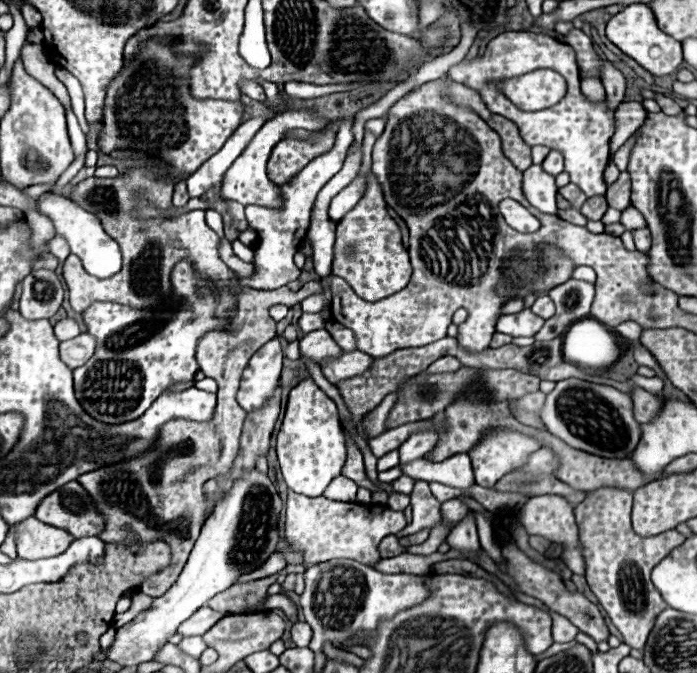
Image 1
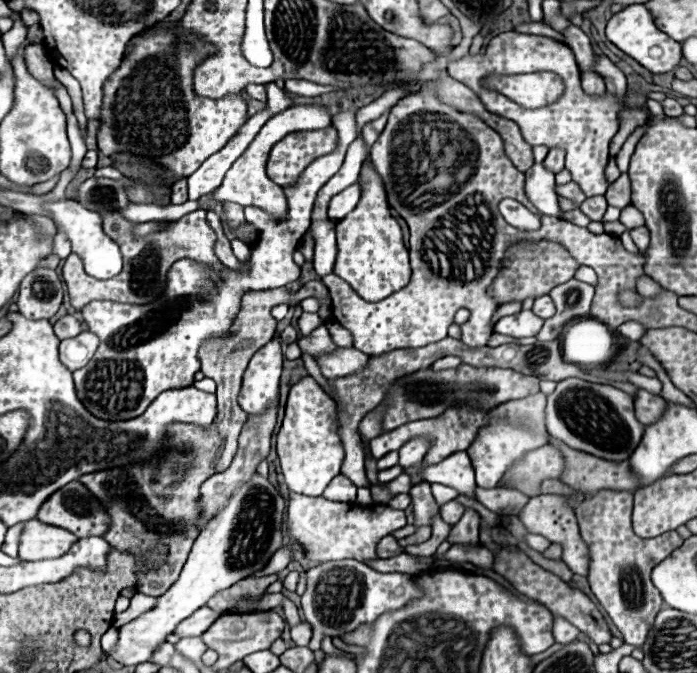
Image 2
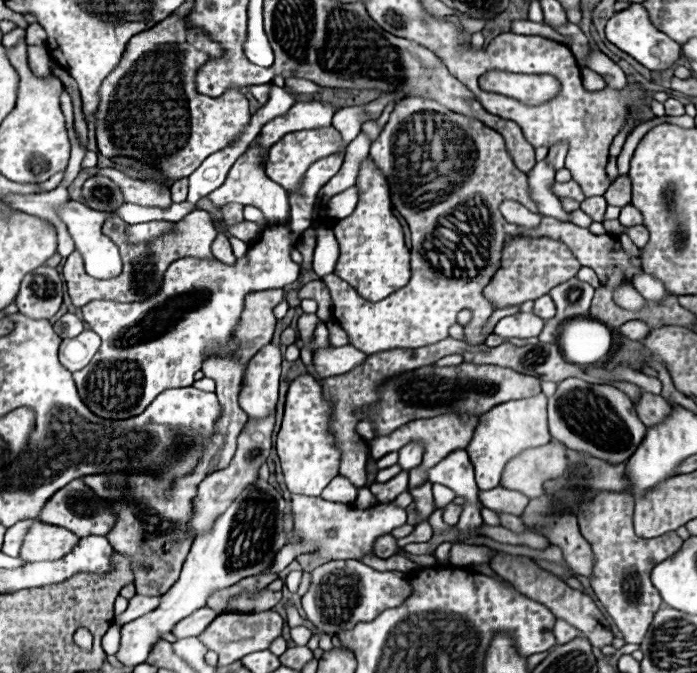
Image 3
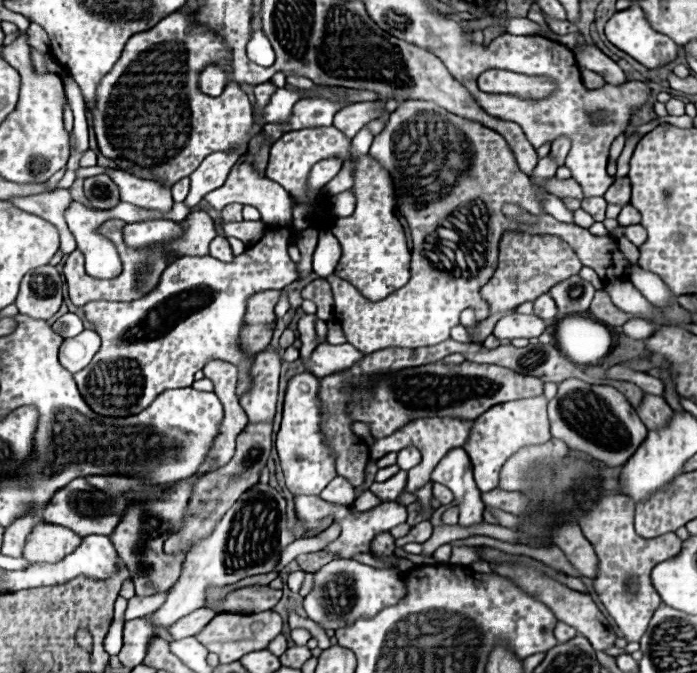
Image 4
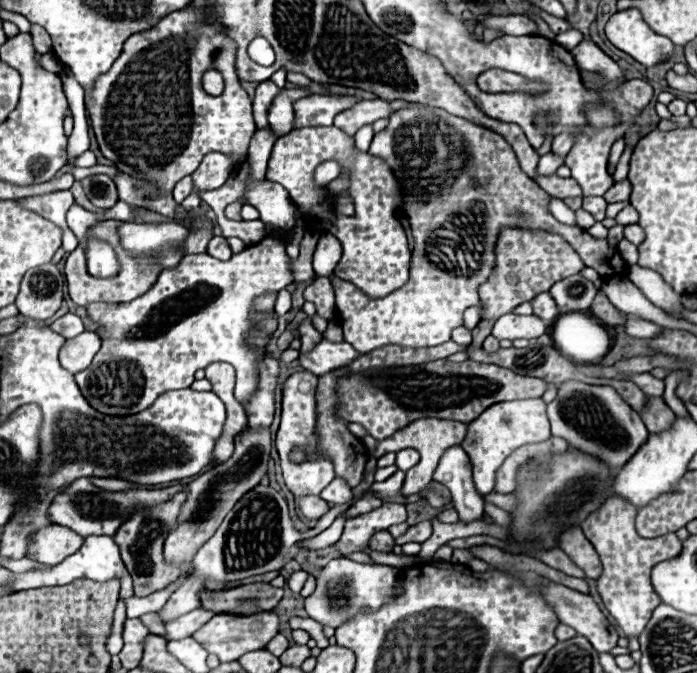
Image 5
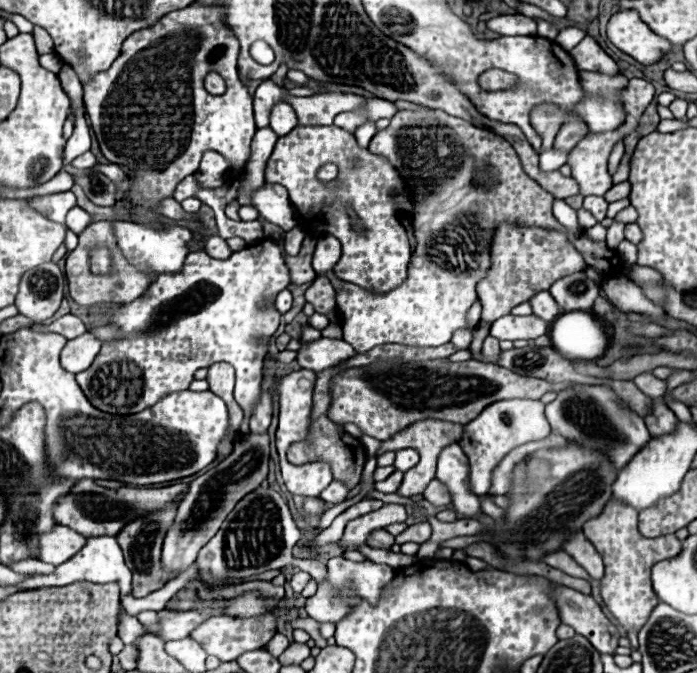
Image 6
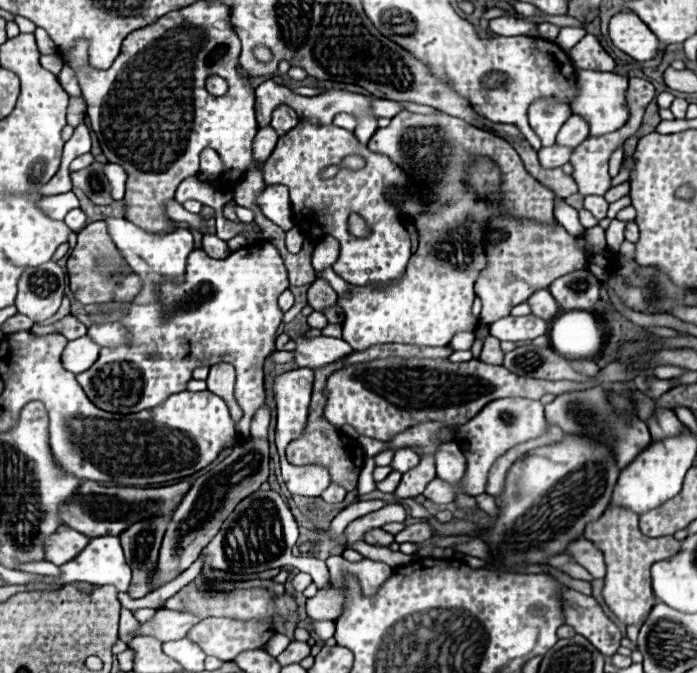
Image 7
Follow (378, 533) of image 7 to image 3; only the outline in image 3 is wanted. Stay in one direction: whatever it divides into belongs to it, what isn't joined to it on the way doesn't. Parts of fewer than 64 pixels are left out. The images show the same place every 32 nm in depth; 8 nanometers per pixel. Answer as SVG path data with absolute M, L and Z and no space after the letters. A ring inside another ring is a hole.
M384 534L380 536L376 542L374 542L374 556L378 558L390 558L398 552L398 546L396 546L396 540L390 536L390 534Z

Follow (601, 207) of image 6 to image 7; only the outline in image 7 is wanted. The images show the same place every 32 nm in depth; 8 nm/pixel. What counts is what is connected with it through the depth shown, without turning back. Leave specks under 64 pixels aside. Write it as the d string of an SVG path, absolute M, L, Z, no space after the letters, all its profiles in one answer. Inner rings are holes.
M588 196L588 198L584 200L584 208L590 210L596 220L602 220L602 218L606 218L608 202L606 202L602 196Z

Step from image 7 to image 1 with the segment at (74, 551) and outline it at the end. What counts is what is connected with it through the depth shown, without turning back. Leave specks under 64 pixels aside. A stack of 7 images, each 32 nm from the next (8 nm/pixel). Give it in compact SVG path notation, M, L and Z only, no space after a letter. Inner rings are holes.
M28 518L26 522L16 524L18 530L18 558L22 560L42 560L52 558L68 550L68 546L76 540L66 530L58 530L54 526L46 526L36 518Z

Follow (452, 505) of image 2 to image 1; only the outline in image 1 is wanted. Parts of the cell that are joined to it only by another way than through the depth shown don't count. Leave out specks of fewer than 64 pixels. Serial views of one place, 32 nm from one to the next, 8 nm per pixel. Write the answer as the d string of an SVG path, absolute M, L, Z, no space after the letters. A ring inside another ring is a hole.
M452 498L442 504L442 518L448 522L460 522L468 512L468 506L462 504L458 498Z

